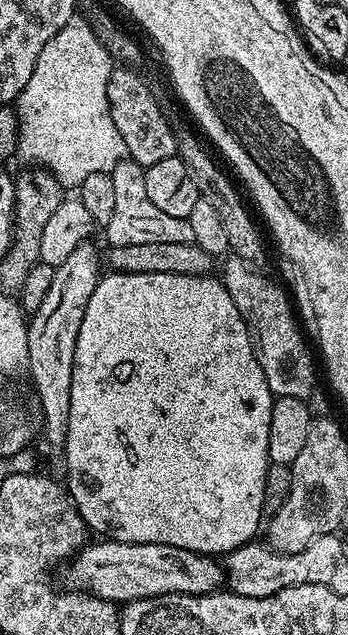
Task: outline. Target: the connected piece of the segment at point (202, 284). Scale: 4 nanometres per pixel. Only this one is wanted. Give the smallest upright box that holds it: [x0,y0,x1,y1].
[63,272,274,556]

